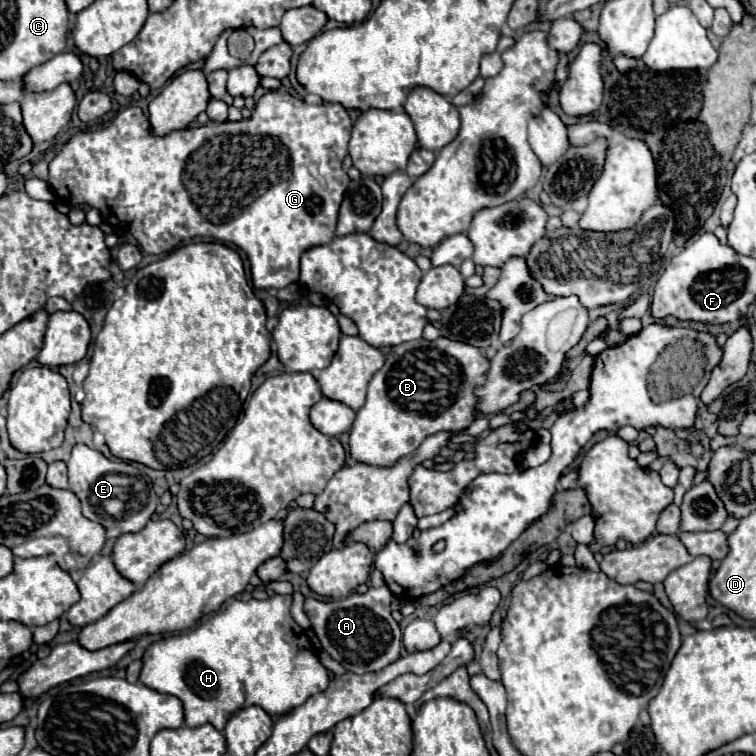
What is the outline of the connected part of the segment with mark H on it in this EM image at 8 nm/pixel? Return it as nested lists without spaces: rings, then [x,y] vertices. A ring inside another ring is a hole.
[[[274,594],[268,600],[232,600],[224,610],[212,614],[208,622],[192,628],[188,634],[174,634],[154,642],[144,652],[144,674],[140,672],[140,682],[158,692],[178,696],[184,704],[184,722],[188,728],[202,724],[212,724],[222,730],[228,718],[246,706],[260,706],[270,716],[280,716],[292,708],[304,704],[310,696],[326,690],[328,670],[320,664],[310,640],[300,634],[300,628],[290,616],[292,596]]]

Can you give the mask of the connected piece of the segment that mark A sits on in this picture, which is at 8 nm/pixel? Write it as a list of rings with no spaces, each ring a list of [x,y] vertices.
[[[386,586],[370,588],[366,594],[352,594],[342,600],[304,600],[304,612],[312,622],[312,630],[318,636],[322,650],[340,662],[348,672],[366,674],[378,672],[392,664],[400,656],[402,632],[398,622],[390,614],[392,592]]]

